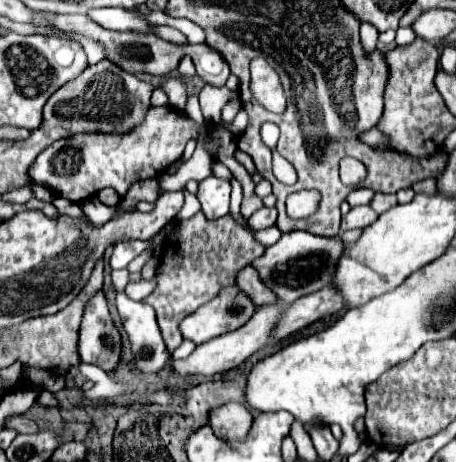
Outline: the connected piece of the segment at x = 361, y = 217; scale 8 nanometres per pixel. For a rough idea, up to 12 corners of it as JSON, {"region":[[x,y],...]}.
{"region":[[355,206],[343,216],[341,232],[371,226],[379,214]]}

